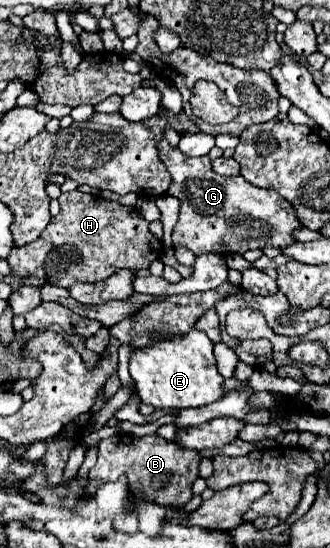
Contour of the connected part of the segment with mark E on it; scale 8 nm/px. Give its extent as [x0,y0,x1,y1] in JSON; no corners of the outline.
[129,331,225,409]

